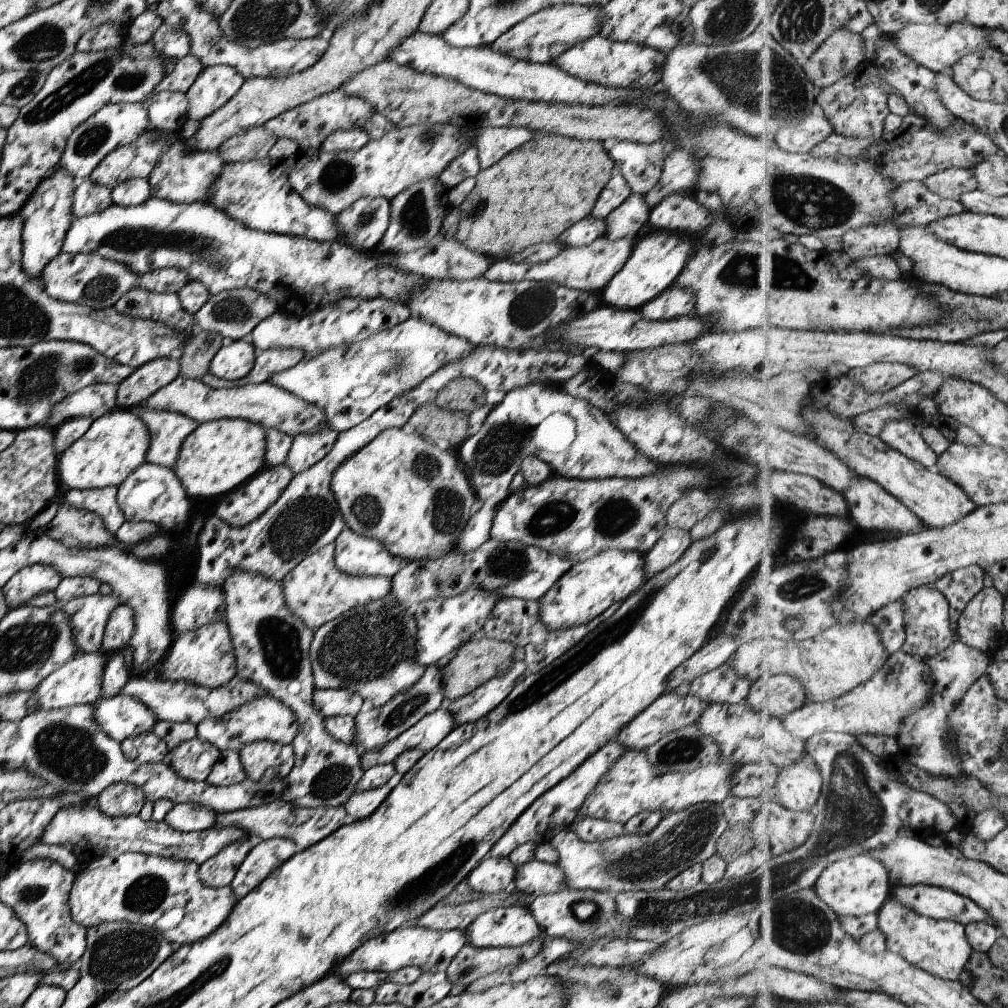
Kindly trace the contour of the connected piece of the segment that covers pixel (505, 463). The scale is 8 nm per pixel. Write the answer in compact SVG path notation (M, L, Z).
M529 383L522 389L513 389L505 393L503 399L489 412L479 430L467 437L457 451L457 459L465 469L467 480L474 496L483 502L481 512L469 517L464 529L455 540L452 551L464 553L475 550L490 538L492 512L509 496L509 483L513 475L520 470L521 461L526 456L536 456L549 466L553 475L566 479L638 479L657 473L663 465L651 461L628 442L624 434L606 417L606 414L591 406L586 400L576 399L565 394L558 384Z

